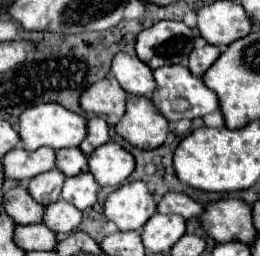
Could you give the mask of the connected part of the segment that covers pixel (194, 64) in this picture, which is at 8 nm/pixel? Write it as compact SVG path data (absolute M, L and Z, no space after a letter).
M206 44L204 48L194 48L190 54L190 60L188 60L188 68L192 70L192 74L202 78L204 72L216 62L220 52L222 50L218 46L210 46L210 44Z

